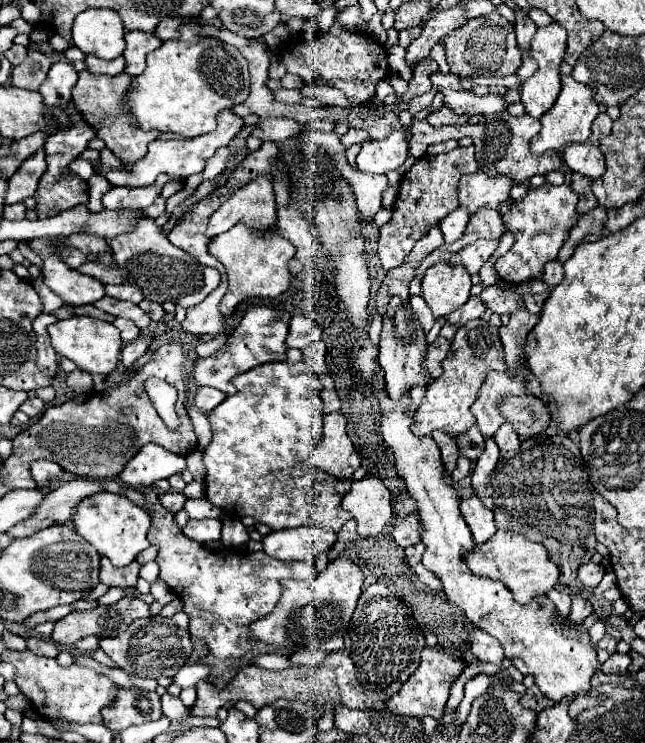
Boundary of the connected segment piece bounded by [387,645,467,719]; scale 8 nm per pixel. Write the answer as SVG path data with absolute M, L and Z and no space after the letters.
M435 645L435 647L425 647L421 653L421 663L417 667L417 671L401 685L399 693L395 693L389 701L387 707L391 711L397 711L401 715L409 715L409 717L433 717L433 719L441 719L443 711L445 711L445 701L449 697L449 687L451 683L463 673L463 669L467 667L467 661L453 657L445 647Z

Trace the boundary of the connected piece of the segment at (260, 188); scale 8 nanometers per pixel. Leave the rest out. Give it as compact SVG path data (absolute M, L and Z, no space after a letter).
M255 177L245 187L237 189L209 219L207 237L215 237L235 223L247 223L255 229L269 229L275 225L275 195L271 179Z

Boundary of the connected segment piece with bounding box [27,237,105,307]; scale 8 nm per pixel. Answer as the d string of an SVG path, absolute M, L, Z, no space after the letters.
M57 237L33 239L27 241L27 245L33 253L37 253L43 259L43 283L67 305L75 307L95 303L101 299L101 295L105 295L101 281L65 265L59 253L63 243Z

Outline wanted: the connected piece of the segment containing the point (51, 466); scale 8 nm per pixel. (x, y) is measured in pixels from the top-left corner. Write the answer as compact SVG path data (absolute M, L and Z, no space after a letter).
M41 459L41 461L31 463L31 475L33 475L37 487L49 485L53 479L59 477L59 473L61 473L61 467L57 463L53 463L53 461Z

